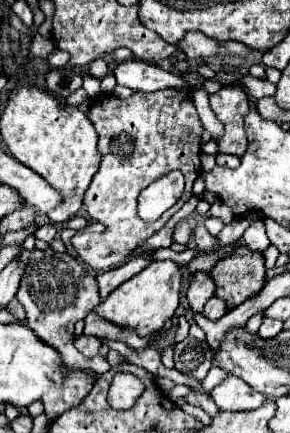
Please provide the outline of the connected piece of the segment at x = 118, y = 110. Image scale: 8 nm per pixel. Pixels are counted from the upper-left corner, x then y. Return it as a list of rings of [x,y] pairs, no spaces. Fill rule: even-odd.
[[[176,89],[134,93],[128,99],[120,99],[114,93],[100,93],[92,99],[86,117],[100,135],[98,151],[102,153],[102,163],[84,195],[84,205],[88,205],[88,217],[104,223],[108,229],[104,235],[76,235],[72,237],[72,245],[86,265],[104,271],[118,267],[132,249],[162,229],[166,221],[192,197],[192,183],[196,181],[196,175],[200,175],[202,123],[188,91]],[[174,169],[182,171],[186,181],[182,199],[176,201],[176,205],[158,221],[144,223],[136,213],[140,191]]]

